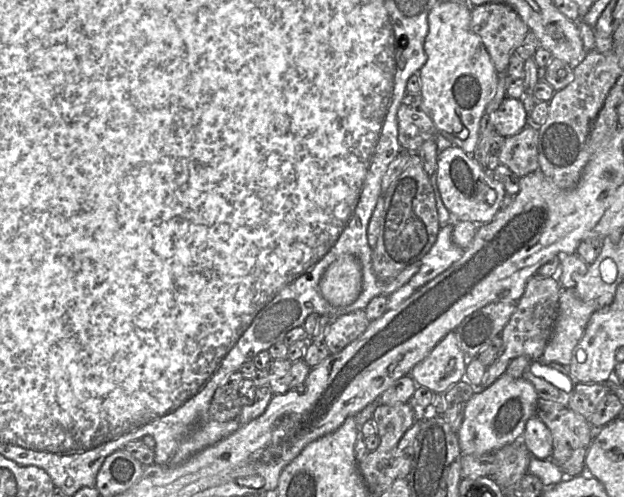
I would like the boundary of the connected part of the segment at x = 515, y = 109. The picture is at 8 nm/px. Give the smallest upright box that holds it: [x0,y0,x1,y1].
[488,97,528,137]

